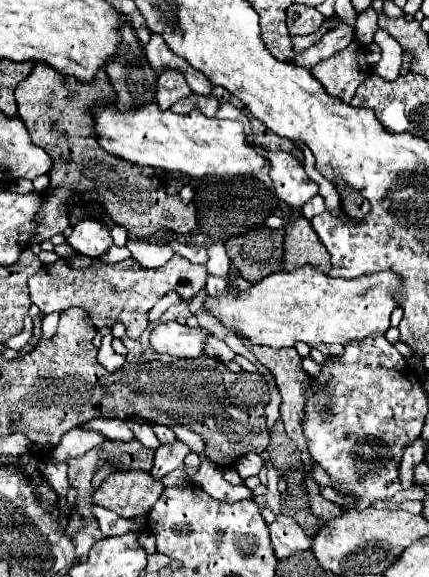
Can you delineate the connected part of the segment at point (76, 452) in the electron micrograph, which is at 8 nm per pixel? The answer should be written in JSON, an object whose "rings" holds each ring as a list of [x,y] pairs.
{"rings":[[[75,427],[73,431],[67,431],[61,437],[61,443],[47,455],[47,461],[59,463],[59,461],[67,461],[69,457],[85,455],[89,449],[101,445],[103,441],[105,441],[105,437],[101,433],[91,431],[91,429],[83,429],[83,427]]]}

